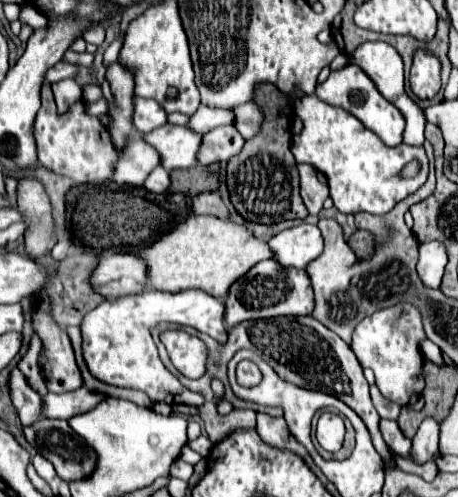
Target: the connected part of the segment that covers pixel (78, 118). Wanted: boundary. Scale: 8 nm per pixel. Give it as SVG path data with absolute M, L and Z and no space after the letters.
M50 85L40 91L42 107L36 113L32 133L38 151L38 163L56 175L70 177L76 183L104 183L110 177L110 163L118 159L118 149L110 139L108 129L90 115L86 103L78 99L66 113L58 113Z

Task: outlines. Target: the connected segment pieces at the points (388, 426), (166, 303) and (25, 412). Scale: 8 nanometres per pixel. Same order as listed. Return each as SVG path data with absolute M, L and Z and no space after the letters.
M380 419L380 431L386 439L386 445L400 457L406 457L410 451L412 441L408 437L402 435L402 431L398 429L396 421L388 421L388 419Z
M188 289L180 293L144 291L112 301L102 301L82 319L82 357L86 361L88 371L102 383L138 389L144 391L152 401L162 401L168 405L172 405L176 399L180 399L180 403L190 405L192 393L186 391L178 383L178 379L162 365L150 329L166 321L190 325L200 333L208 333L218 341L226 341L226 327L222 323L222 315L224 303L198 289Z
M20 369L10 371L8 379L8 389L10 389L10 399L12 405L16 407L22 425L34 423L38 417L42 417L42 397L26 383L26 377L20 373Z

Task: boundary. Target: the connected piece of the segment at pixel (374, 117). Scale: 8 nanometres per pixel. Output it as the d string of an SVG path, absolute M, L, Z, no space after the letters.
M348 63L346 67L332 71L328 75L328 79L316 87L316 97L320 97L324 103L328 103L332 107L340 107L340 109L356 115L356 119L360 119L364 123L364 127L368 127L372 133L376 133L388 147L402 143L402 131L404 131L402 113L398 113L398 109L378 93L372 79L358 65Z

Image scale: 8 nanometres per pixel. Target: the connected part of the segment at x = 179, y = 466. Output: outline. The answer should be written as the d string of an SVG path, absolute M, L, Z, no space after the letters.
M176 461L174 467L170 469L170 477L178 477L178 479L188 481L190 475L192 475L192 471L194 471L192 465L188 465L188 463L184 463L184 461Z

